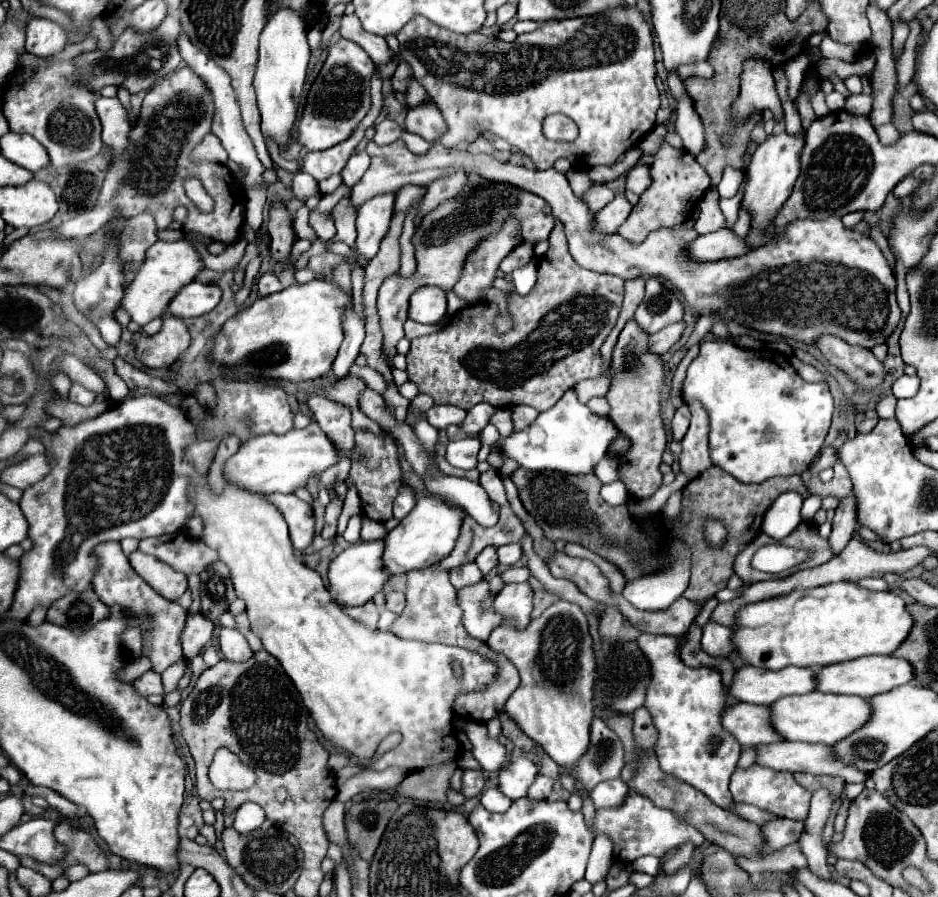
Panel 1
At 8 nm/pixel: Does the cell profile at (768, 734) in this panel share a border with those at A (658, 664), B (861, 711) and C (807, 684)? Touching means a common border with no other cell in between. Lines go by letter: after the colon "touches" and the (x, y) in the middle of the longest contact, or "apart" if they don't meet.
A: touches (730, 731)
B: touches (773, 725)
C: touches (754, 703)

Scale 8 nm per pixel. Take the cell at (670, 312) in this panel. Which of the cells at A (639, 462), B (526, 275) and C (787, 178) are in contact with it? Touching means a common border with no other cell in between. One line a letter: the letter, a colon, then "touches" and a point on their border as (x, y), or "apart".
A: touches (640, 327)
B: apart
C: apart

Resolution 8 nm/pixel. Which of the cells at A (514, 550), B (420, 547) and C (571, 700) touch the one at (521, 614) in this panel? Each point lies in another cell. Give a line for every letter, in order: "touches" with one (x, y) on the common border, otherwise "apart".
A: apart
B: apart
C: touches (515, 628)

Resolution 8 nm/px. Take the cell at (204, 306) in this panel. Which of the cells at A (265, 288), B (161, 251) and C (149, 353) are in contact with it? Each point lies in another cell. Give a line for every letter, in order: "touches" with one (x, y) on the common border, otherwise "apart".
A: apart
B: touches (176, 293)
C: touches (173, 315)

